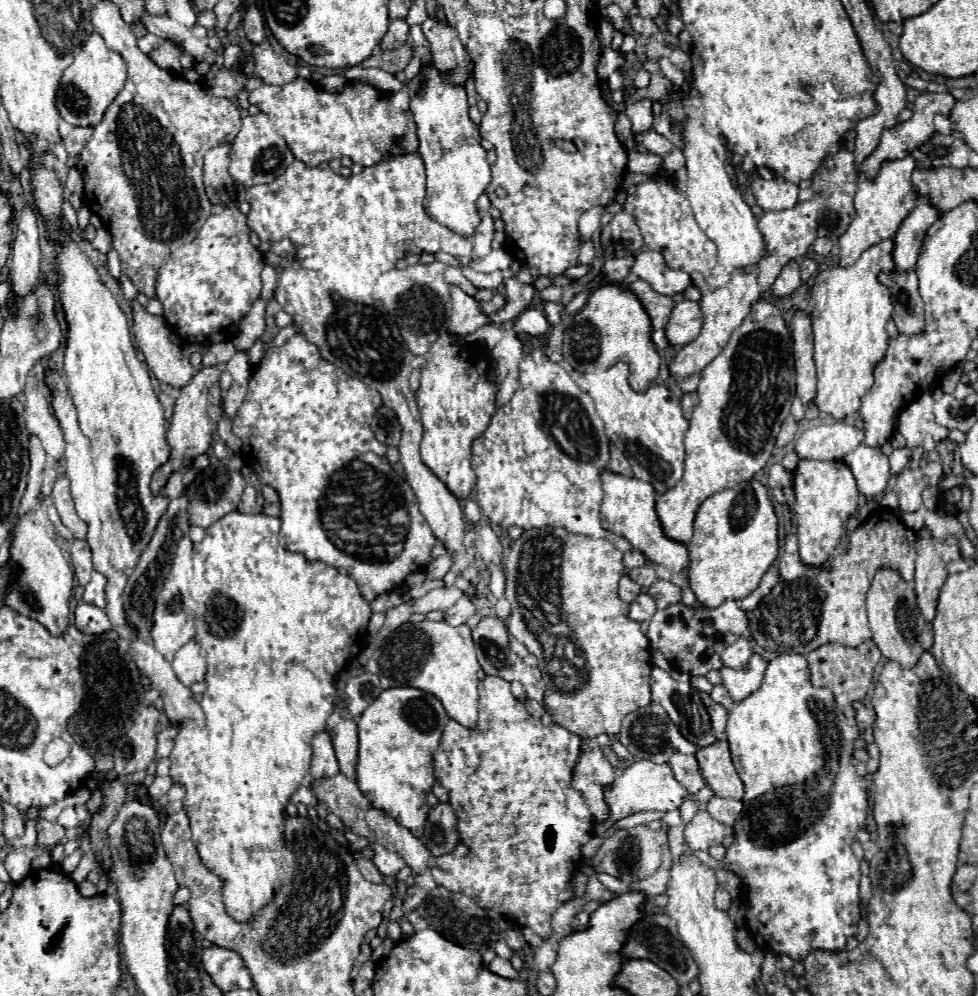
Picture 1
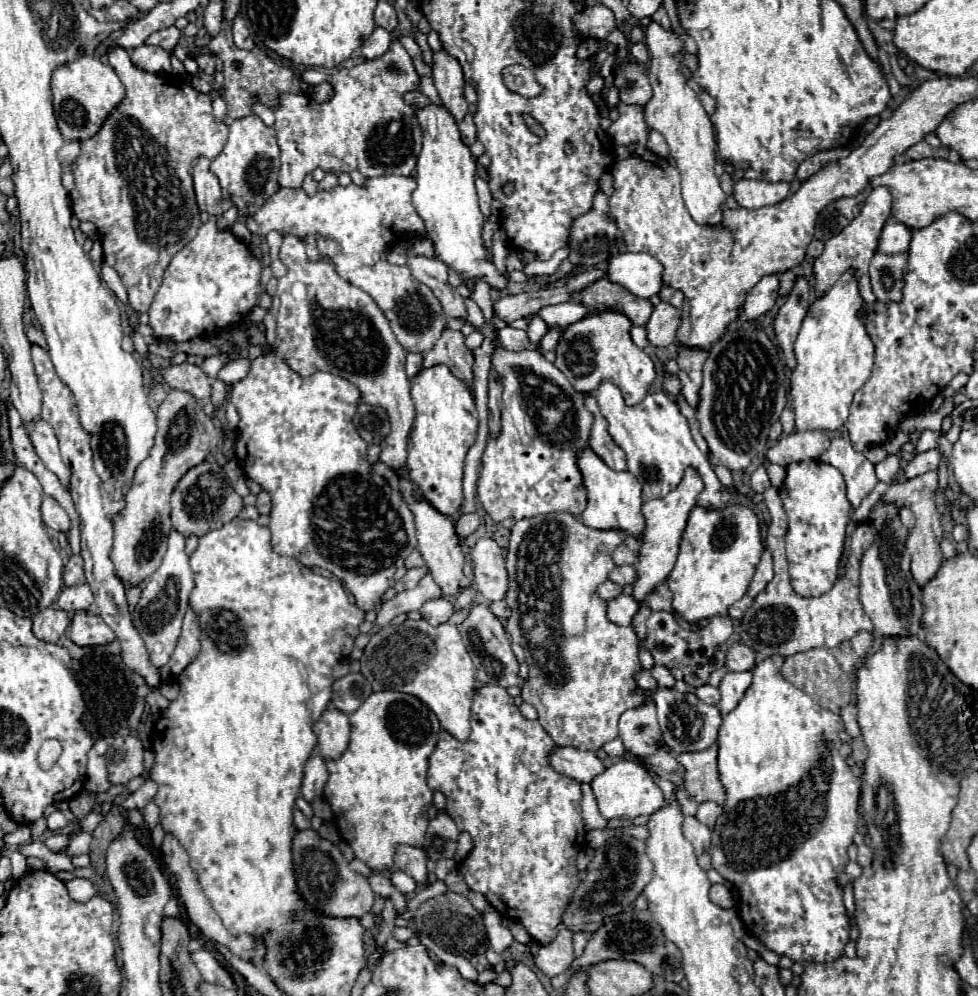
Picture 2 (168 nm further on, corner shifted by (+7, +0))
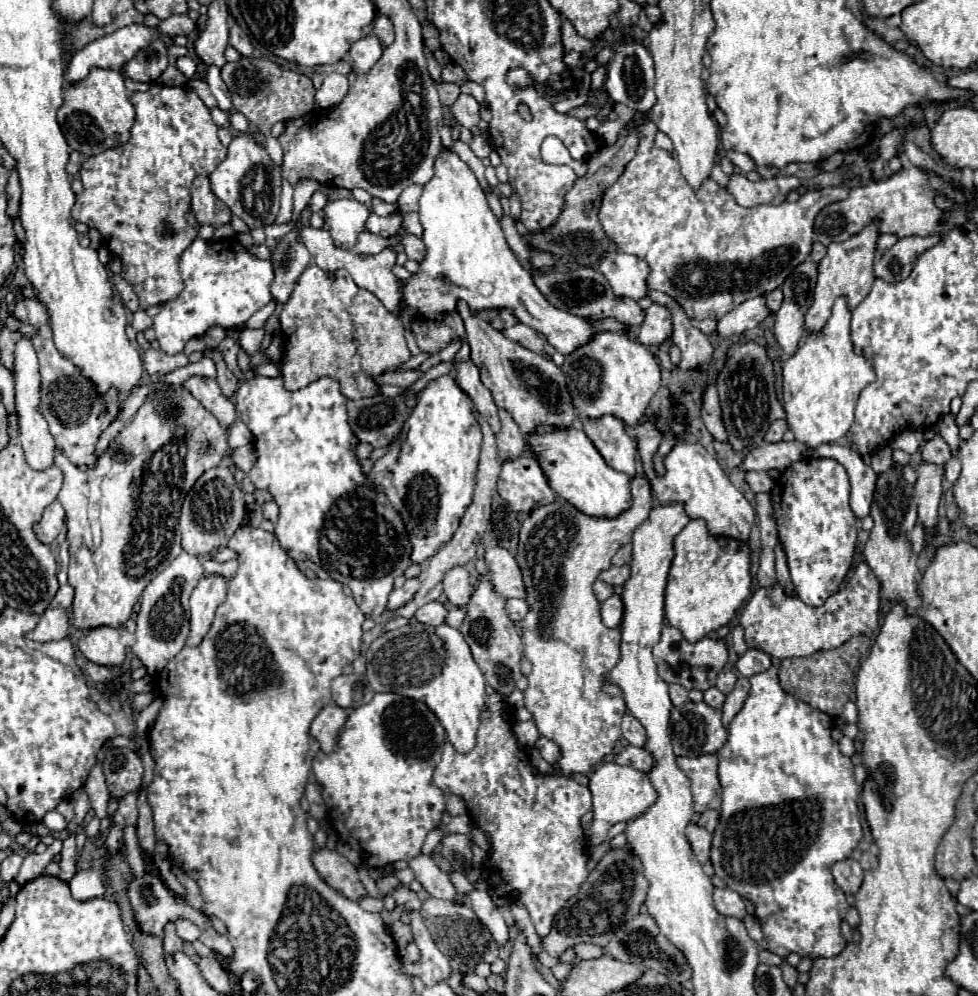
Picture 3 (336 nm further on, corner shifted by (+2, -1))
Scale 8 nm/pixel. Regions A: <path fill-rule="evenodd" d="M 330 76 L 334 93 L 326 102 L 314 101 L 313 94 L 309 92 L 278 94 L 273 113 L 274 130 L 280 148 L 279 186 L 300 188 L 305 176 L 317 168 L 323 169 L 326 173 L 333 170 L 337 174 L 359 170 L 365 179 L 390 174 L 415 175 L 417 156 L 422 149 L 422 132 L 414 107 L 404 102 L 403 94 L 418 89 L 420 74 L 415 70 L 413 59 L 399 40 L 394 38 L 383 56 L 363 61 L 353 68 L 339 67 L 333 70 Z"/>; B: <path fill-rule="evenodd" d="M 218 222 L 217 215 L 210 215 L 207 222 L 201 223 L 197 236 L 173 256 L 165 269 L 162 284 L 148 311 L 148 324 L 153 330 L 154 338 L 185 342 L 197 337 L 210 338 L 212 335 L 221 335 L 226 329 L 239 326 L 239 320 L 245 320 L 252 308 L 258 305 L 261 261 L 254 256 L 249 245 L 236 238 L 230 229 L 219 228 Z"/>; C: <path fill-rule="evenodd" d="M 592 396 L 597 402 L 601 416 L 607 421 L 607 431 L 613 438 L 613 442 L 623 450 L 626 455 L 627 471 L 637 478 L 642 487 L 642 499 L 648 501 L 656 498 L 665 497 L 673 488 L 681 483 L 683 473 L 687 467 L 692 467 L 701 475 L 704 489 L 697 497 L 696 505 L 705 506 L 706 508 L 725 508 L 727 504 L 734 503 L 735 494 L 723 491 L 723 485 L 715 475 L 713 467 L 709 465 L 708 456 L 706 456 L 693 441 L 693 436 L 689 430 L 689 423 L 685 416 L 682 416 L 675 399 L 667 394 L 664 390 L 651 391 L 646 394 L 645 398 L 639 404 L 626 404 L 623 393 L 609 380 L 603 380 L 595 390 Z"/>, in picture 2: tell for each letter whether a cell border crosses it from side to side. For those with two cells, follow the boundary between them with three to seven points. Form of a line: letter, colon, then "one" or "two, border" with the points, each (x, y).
A: one
B: one
C: one

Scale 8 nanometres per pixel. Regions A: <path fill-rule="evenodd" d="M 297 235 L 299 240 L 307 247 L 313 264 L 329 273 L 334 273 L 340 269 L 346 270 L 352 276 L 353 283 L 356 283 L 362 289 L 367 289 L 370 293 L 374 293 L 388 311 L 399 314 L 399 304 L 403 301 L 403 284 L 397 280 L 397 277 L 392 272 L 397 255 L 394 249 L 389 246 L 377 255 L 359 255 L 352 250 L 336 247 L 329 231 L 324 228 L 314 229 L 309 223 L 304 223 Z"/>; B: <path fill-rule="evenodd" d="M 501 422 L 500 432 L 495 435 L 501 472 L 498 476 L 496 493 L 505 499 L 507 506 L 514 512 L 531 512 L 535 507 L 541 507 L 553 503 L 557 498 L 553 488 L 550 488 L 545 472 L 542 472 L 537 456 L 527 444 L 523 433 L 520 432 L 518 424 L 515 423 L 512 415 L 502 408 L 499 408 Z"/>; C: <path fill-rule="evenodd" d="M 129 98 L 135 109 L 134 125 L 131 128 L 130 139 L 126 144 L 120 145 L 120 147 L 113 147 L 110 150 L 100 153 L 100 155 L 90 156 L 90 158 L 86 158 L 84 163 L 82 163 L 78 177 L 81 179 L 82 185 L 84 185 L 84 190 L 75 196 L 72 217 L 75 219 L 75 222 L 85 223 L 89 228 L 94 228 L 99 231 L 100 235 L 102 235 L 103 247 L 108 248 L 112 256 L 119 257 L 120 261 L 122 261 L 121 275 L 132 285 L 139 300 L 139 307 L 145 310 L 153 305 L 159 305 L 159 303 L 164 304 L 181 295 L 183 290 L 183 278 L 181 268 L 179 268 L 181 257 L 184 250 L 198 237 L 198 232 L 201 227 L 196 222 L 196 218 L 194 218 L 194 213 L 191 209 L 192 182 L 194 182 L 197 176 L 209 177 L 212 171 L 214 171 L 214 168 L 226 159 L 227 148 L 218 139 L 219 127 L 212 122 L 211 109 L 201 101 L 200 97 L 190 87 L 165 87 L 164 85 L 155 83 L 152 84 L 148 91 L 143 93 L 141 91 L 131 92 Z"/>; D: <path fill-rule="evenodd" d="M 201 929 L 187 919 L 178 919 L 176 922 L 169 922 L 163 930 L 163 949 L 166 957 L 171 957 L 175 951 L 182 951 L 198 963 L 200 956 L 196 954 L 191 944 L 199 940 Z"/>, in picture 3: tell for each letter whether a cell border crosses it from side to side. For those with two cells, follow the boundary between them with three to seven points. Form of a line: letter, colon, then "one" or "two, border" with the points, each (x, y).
A: one
B: two, border (527, 445), (520, 455), (514, 459), (506, 459), (501, 464)
C: one
D: two, border (175, 922), (176, 932), (184, 940), (191, 943)

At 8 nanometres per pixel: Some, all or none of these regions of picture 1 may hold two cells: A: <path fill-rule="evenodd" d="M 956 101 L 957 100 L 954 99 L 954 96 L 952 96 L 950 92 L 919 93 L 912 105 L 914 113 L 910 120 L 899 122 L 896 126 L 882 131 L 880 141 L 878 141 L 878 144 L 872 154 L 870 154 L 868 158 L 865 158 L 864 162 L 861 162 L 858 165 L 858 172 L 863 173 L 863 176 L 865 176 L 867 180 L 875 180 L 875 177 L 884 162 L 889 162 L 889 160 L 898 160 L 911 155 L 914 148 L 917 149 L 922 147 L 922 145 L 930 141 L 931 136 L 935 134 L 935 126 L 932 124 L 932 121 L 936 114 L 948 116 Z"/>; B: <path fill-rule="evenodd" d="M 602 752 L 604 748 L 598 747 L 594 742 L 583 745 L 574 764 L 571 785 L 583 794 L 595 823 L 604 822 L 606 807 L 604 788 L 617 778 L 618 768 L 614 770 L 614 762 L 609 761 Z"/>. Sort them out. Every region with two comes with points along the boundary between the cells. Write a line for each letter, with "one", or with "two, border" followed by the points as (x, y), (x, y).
A: one
B: one

